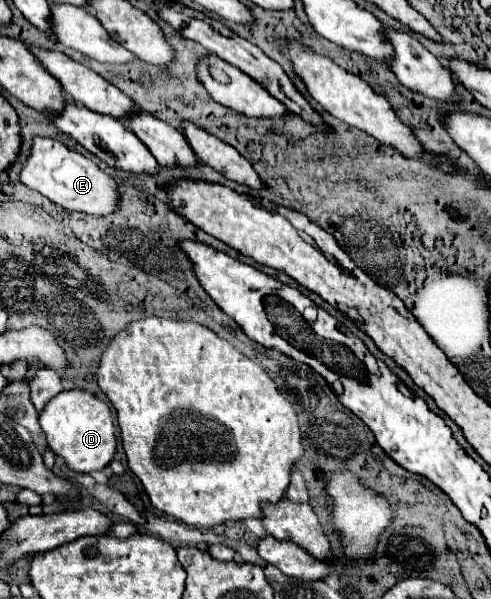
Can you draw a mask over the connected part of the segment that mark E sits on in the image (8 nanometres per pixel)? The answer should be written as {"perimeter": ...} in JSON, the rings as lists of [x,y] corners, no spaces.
{"perimeter":[[[35,137],[29,161],[21,171],[21,183],[27,185],[29,189],[43,193],[55,205],[61,205],[67,211],[105,217],[109,213],[115,213],[121,203],[121,191],[117,187],[117,181],[111,175],[101,171],[85,155],[67,149],[63,143],[55,139]]]}

